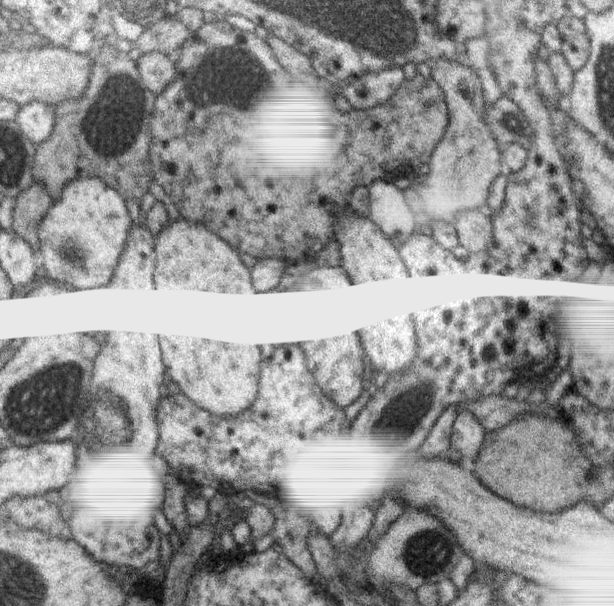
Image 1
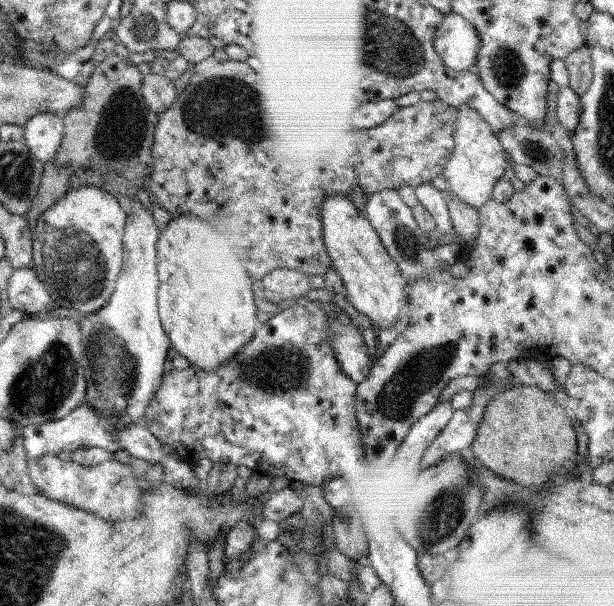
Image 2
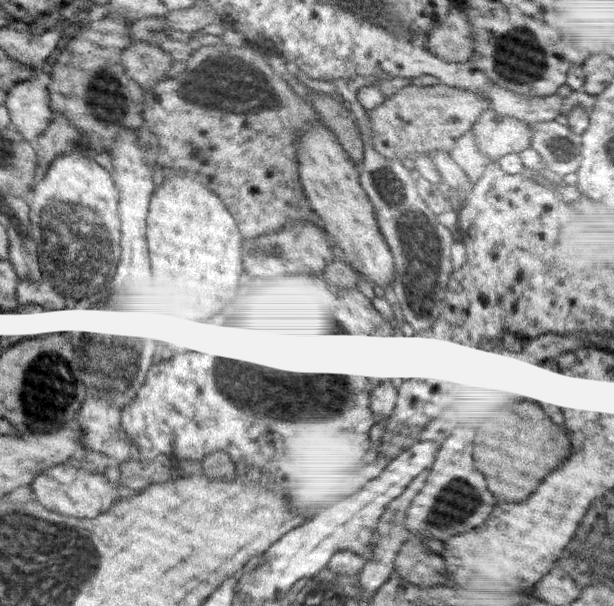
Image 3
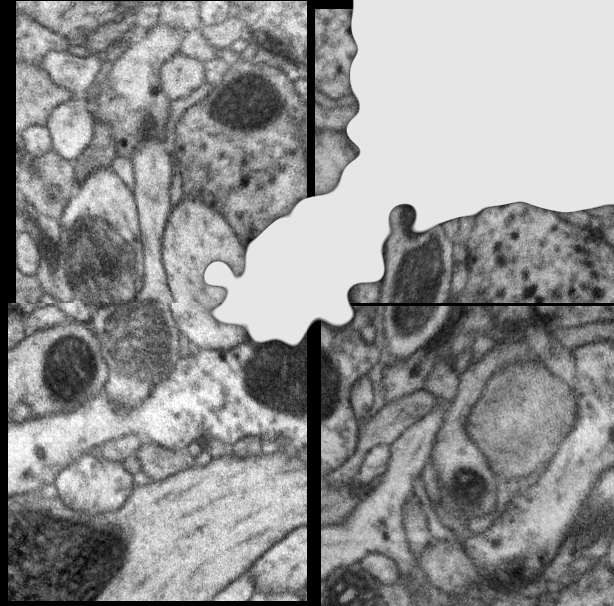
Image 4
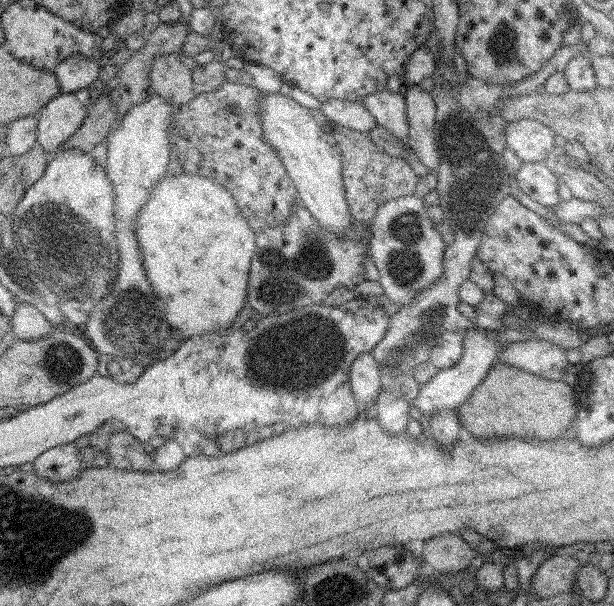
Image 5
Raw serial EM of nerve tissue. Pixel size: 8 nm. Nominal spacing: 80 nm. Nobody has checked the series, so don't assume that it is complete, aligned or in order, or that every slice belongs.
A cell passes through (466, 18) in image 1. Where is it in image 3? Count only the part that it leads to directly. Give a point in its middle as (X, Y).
(451, 43)

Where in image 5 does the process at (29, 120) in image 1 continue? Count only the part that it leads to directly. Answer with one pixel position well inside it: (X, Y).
(62, 117)

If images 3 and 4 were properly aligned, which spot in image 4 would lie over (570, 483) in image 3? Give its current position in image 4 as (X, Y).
(579, 459)

